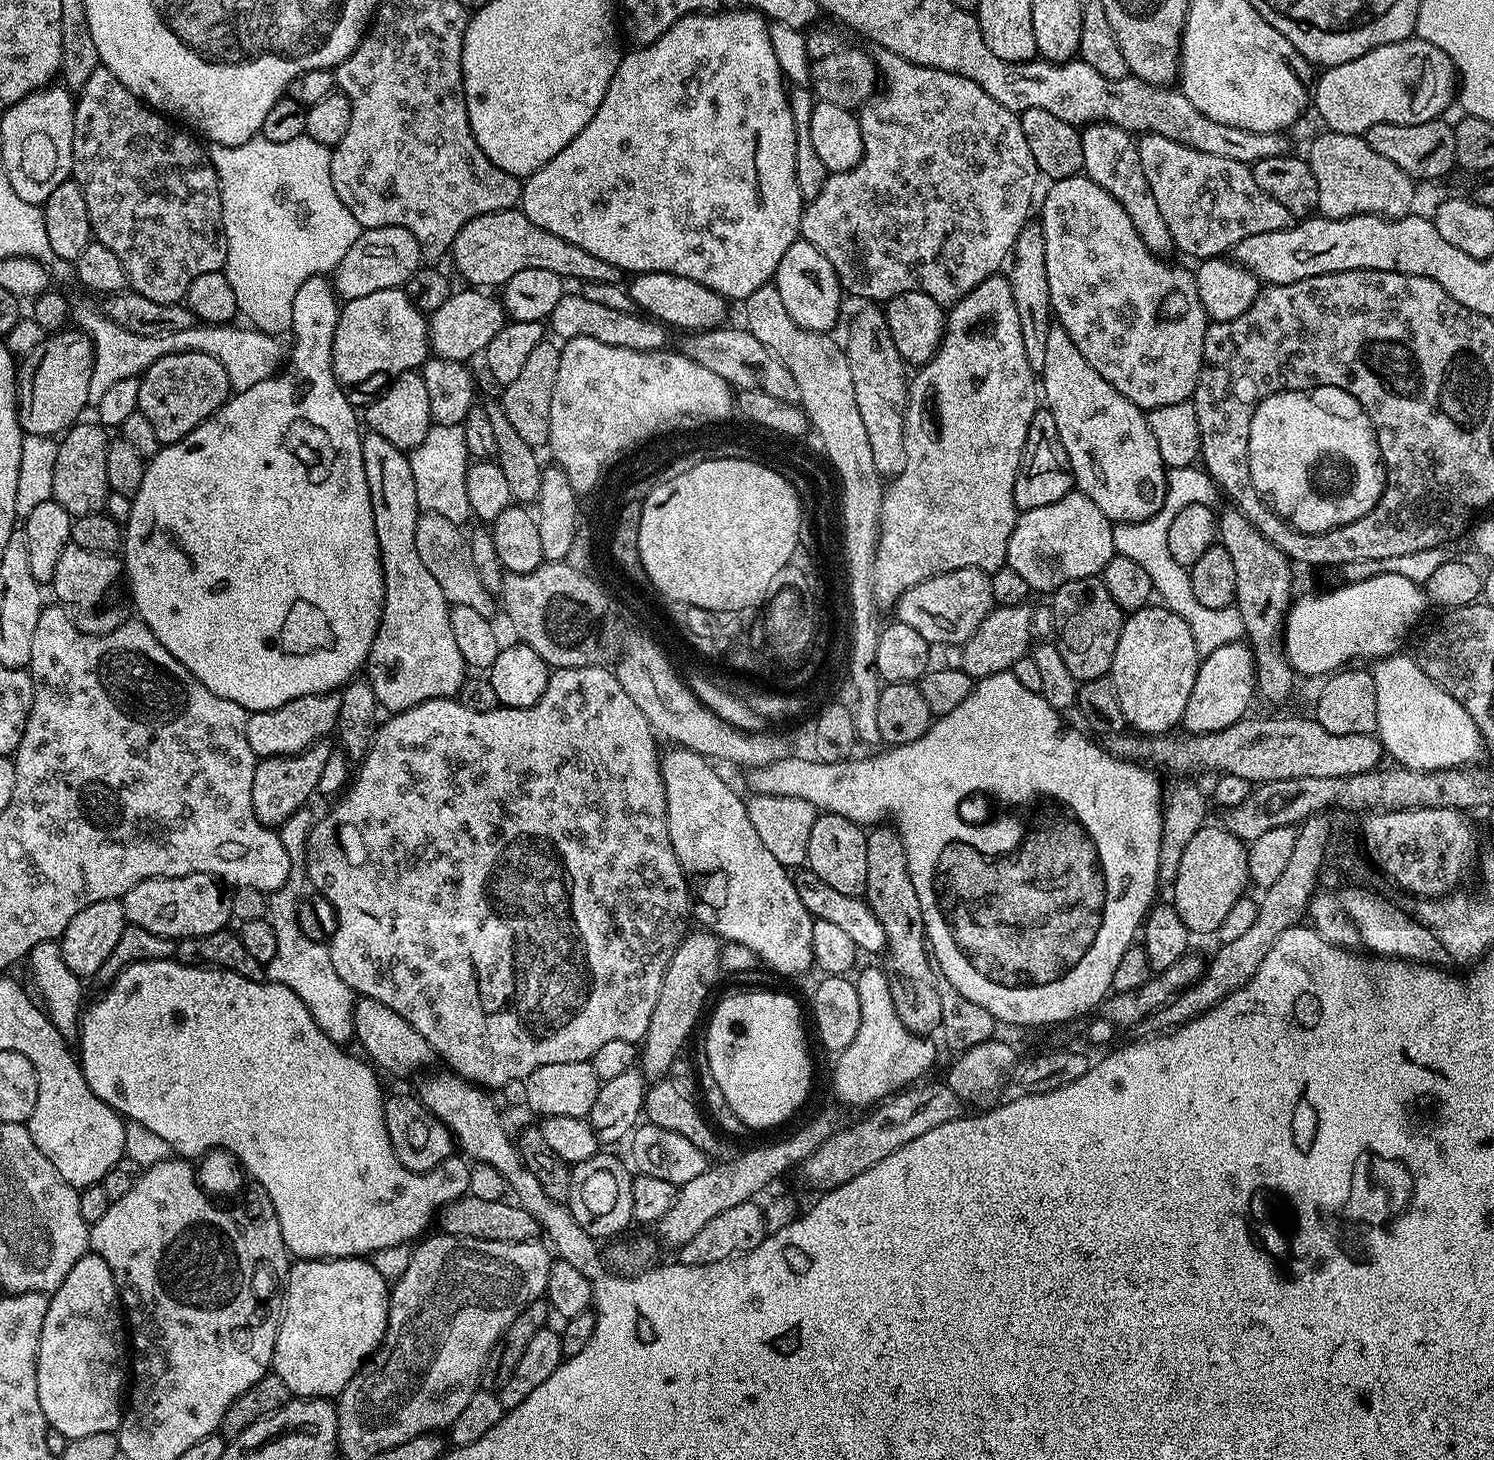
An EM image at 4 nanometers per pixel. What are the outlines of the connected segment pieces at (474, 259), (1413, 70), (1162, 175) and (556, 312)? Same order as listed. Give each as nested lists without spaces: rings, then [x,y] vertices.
[[[519,207],[482,214],[466,222],[466,226],[456,232],[450,260],[456,263],[461,278],[480,290],[499,289],[522,270],[554,270],[554,274],[569,281],[589,284],[618,284],[626,276],[618,266],[594,258],[594,254],[582,250],[582,246],[574,246],[574,242],[566,242],[566,238],[558,238],[558,234],[550,234],[550,230],[542,230],[542,226],[534,226]]]
[[[1409,38],[1402,42],[1390,42],[1386,46],[1378,46],[1362,58],[1354,58],[1354,62],[1342,62],[1333,68],[1325,68],[1315,77],[1314,87],[1310,92],[1310,100],[1316,104],[1316,112],[1320,115],[1323,127],[1330,132],[1363,136],[1370,126],[1379,124],[1417,124],[1430,122],[1443,117],[1448,107],[1453,107],[1454,97],[1458,92],[1456,68],[1450,58],[1438,46],[1419,38]]]
[[[1153,132],[1141,135],[1138,140],[1138,158],[1142,158],[1142,171],[1146,174],[1146,182],[1150,182],[1150,194],[1154,194],[1158,202],[1158,211],[1162,213],[1162,219],[1166,221],[1166,226],[1170,230],[1170,238],[1177,249],[1181,248],[1188,256],[1193,256],[1193,261],[1211,260],[1213,256],[1224,256],[1231,253],[1233,246],[1242,242],[1242,238],[1250,238],[1253,234],[1270,234],[1270,230],[1282,230],[1293,223],[1294,217],[1286,206],[1281,206],[1279,202],[1274,202],[1266,190],[1261,190],[1258,182],[1254,182],[1254,174],[1249,165],[1238,162],[1234,158],[1218,158],[1218,154],[1202,154],[1202,150],[1194,150],[1190,146],[1182,146],[1170,138],[1162,138]]]
[[[565,294],[562,298],[558,298],[558,306],[554,306],[550,317],[550,332],[553,337],[561,336],[561,341],[564,342],[574,338],[594,338],[594,342],[606,342],[606,346],[622,346],[626,350],[639,352],[661,351],[667,345],[664,343],[670,335],[669,329],[660,321],[651,319],[639,311],[613,310],[611,306],[590,302],[590,298],[586,298],[583,294],[576,296]]]

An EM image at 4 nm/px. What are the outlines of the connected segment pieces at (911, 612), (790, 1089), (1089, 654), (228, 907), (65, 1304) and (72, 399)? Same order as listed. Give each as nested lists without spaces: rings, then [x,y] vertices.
[[[959,568],[940,576],[932,576],[921,584],[913,584],[900,595],[894,605],[895,619],[918,630],[918,634],[922,634],[922,638],[926,638],[929,645],[963,645],[992,612],[994,605],[991,581],[991,575],[981,568]]]
[[[740,992],[737,996],[726,997],[712,1012],[708,1037],[702,1041],[702,1047],[708,1056],[714,1082],[718,1082],[726,1102],[730,1102],[730,1110],[742,1118],[745,1129],[776,1128],[786,1123],[803,1106],[812,1088],[812,1060],[804,1041],[800,1008],[795,998],[784,992]]]
[[[1091,576],[1066,582],[1051,593],[1050,600],[1052,624],[1056,627],[1054,643],[1062,654],[1062,662],[1066,662],[1066,670],[1070,670],[1077,682],[1108,676],[1126,616],[1118,602],[1110,598],[1110,590],[1106,590],[1103,579]]]
[[[206,872],[143,880],[122,898],[124,919],[128,924],[142,926],[142,930],[150,930],[150,934],[169,936],[177,942],[185,936],[223,932],[232,920],[232,901],[229,893],[223,890],[221,881]]]
[[[98,1255],[78,1258],[78,1262],[74,1262],[74,1270],[66,1274],[66,1282],[62,1282],[62,1286],[58,1286],[58,1290],[49,1297],[42,1338],[39,1339],[36,1381],[39,1405],[42,1406],[42,1414],[48,1419],[48,1426],[59,1430],[68,1441],[82,1438],[85,1434],[116,1432],[120,1421],[124,1419],[122,1401],[126,1396],[129,1376],[130,1348],[126,1343],[126,1320],[122,1315],[114,1274]]]
[[[83,330],[68,331],[45,335],[41,344],[34,346],[19,365],[16,409],[20,428],[26,434],[51,437],[63,434],[83,417],[80,415],[84,407],[89,407],[88,395],[95,350]]]

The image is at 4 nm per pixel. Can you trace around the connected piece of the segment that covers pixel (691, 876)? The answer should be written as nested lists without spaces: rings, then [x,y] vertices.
[[[679,746],[669,747],[669,752],[663,753],[660,762],[660,773],[664,779],[664,793],[666,794],[666,818],[668,819],[668,829],[670,830],[670,842],[674,846],[674,854],[678,854],[678,862],[682,866],[685,876],[688,878],[690,885],[690,912],[693,917],[696,916],[701,920],[703,927],[709,932],[716,933],[721,941],[729,944],[741,944],[746,946],[748,950],[754,950],[757,961],[761,965],[764,964],[768,968],[773,968],[776,972],[781,972],[784,976],[800,976],[807,968],[813,967],[812,962],[812,939],[814,938],[814,930],[812,929],[813,916],[807,912],[802,901],[798,898],[798,891],[795,890],[795,882],[790,875],[789,869],[782,866],[782,862],[778,862],[778,858],[774,858],[774,854],[770,854],[770,850],[766,850],[766,846],[762,846],[758,834],[754,831],[754,825],[750,823],[750,814],[746,814],[746,803],[740,796],[715,772],[713,765],[709,763],[705,757],[700,756],[696,752],[691,752],[689,748],[681,748]]]

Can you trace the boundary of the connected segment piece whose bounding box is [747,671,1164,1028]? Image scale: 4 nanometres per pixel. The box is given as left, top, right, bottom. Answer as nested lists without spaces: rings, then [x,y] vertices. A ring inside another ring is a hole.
[[[1011,671],[999,672],[993,676],[987,676],[981,680],[975,681],[972,685],[972,692],[966,698],[966,702],[962,702],[962,706],[957,706],[954,710],[950,710],[950,714],[939,717],[929,728],[926,734],[922,734],[922,738],[918,738],[909,744],[897,744],[889,747],[888,752],[880,752],[877,756],[868,756],[865,760],[856,760],[857,758],[849,758],[842,762],[822,762],[815,758],[803,760],[800,756],[789,754],[783,760],[775,760],[773,764],[767,764],[761,768],[751,769],[747,773],[748,784],[752,787],[751,791],[755,794],[770,794],[771,796],[789,796],[790,798],[806,798],[806,802],[810,802],[821,813],[833,812],[839,816],[845,816],[853,820],[855,824],[861,826],[876,826],[889,816],[891,823],[902,838],[902,846],[906,852],[906,862],[908,863],[908,873],[914,882],[914,894],[918,894],[918,906],[922,906],[922,918],[924,919],[924,934],[926,943],[930,949],[931,955],[934,957],[935,967],[942,970],[942,974],[946,974],[946,978],[950,978],[950,986],[954,986],[954,990],[958,990],[958,994],[963,994],[966,998],[970,998],[970,1002],[978,1002],[978,1006],[990,1010],[990,1014],[994,1014],[994,1018],[1001,1025],[1004,1024],[1021,1024],[1024,1028],[1036,1028],[1039,1024],[1064,1024],[1067,1020],[1076,1020],[1079,1016],[1087,1017],[1091,1008],[1099,1009],[1103,1005],[1106,997],[1112,992],[1112,983],[1114,982],[1114,970],[1121,960],[1122,954],[1126,954],[1126,950],[1132,947],[1137,939],[1138,933],[1141,931],[1144,918],[1148,915],[1148,909],[1153,907],[1154,901],[1157,899],[1156,888],[1158,889],[1158,881],[1160,879],[1160,871],[1158,870],[1158,854],[1160,853],[1160,843],[1162,842],[1162,826],[1164,825],[1164,810],[1162,807],[1162,792],[1160,796],[1160,780],[1155,771],[1151,767],[1143,764],[1136,764],[1133,760],[1119,760],[1117,756],[1105,750],[1099,743],[1096,744],[1091,740],[1091,735],[1083,736],[1076,728],[1071,728],[1064,720],[1052,720],[1054,710],[1048,704],[1045,704],[1044,697],[1034,690],[1026,690],[1020,684],[1013,680]]]

